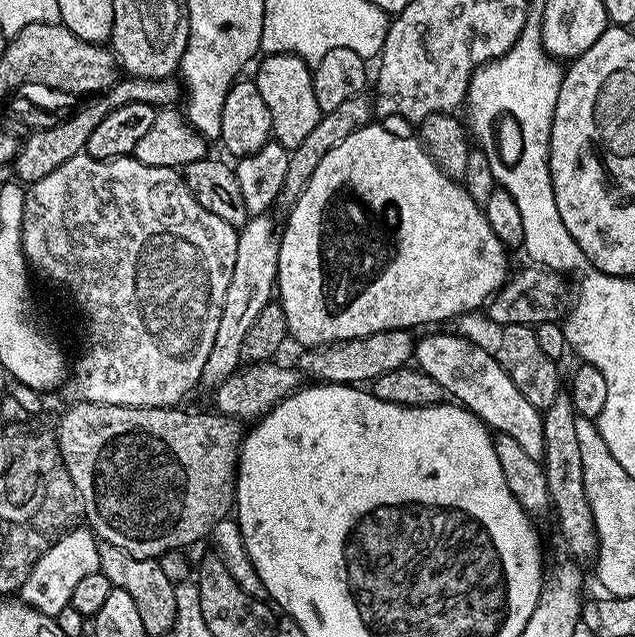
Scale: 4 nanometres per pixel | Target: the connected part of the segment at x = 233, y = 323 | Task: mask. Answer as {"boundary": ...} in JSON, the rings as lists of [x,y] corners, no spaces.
{"boundary":[[[271,214],[253,215],[245,227],[238,231],[238,254],[234,256],[234,273],[230,276],[230,286],[226,288],[226,301],[222,301],[222,321],[218,321],[218,333],[214,345],[210,348],[210,357],[206,357],[206,366],[202,369],[201,384],[215,389],[226,377],[230,377],[242,366],[242,341],[246,341],[246,332],[266,305],[273,302],[277,290],[278,253],[280,235],[278,223]]]}

